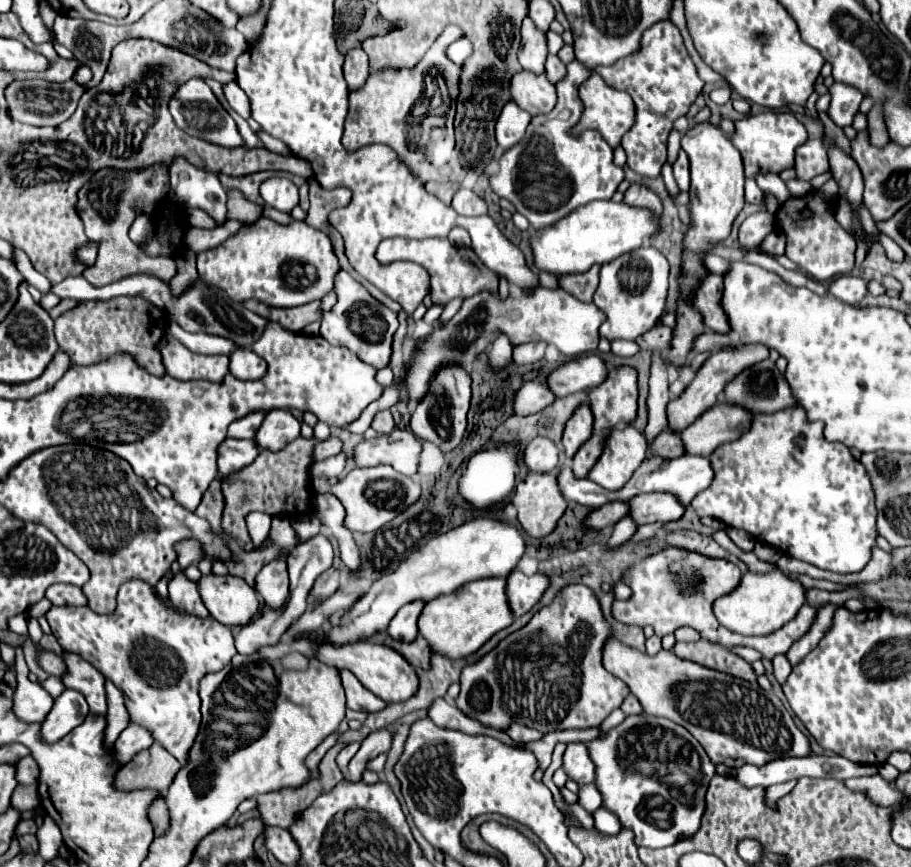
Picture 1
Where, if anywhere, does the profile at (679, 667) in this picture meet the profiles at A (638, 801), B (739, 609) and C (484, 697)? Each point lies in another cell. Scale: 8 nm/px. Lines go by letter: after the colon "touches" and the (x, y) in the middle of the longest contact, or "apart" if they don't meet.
A: touches (687, 731)
B: apart
C: touches (610, 671)

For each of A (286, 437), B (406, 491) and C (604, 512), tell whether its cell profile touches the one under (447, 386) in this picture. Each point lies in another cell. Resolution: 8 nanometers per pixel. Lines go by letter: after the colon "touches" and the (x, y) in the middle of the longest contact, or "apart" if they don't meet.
A: apart
B: apart
C: apart

